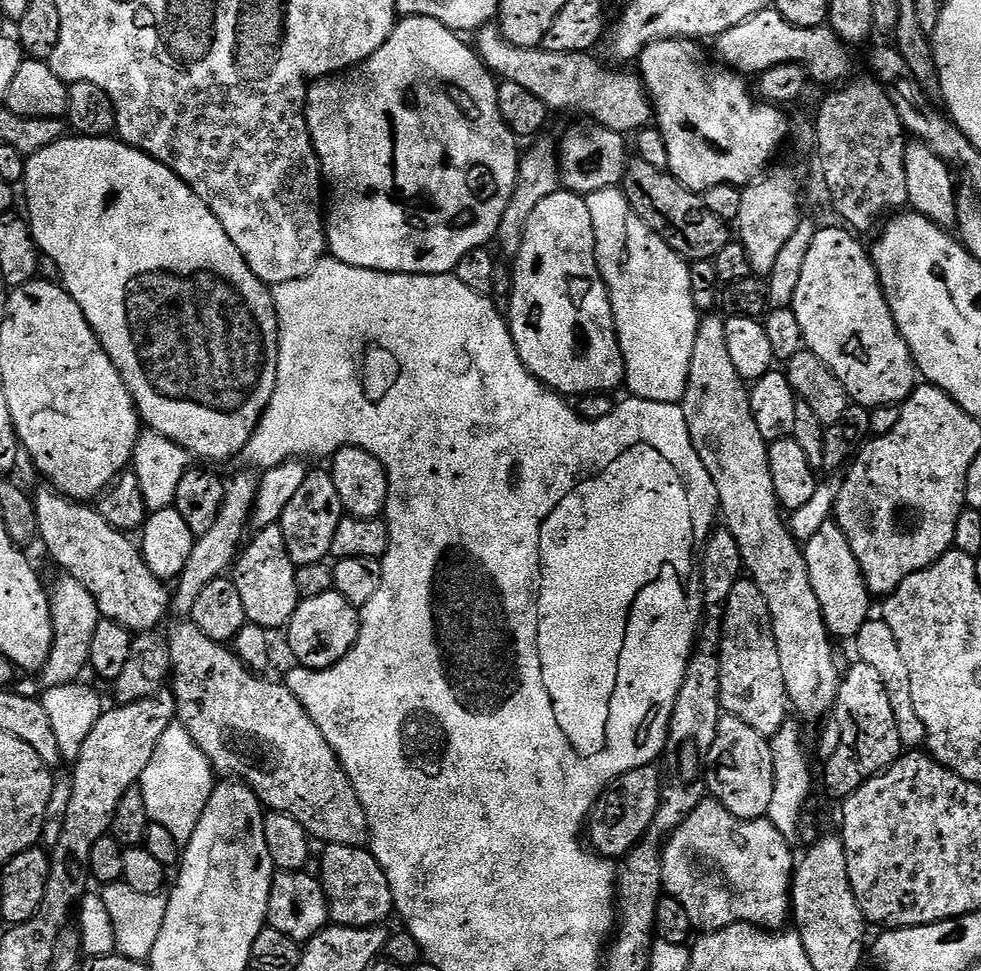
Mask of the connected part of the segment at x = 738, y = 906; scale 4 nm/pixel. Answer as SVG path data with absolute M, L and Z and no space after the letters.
M705 798L664 841L660 853L660 883L667 895L686 906L693 929L701 933L716 932L731 924L754 924L757 928L780 930L789 923L792 911L794 856L792 860L792 848L788 844L791 844L789 837L780 834L767 818L739 820L718 801Z

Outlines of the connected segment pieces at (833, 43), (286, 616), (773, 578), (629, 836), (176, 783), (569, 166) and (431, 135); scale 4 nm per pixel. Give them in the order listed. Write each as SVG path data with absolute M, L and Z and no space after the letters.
M775 7L754 14L754 18L746 18L746 22L738 22L738 26L726 30L726 34L715 37L714 44L717 54L724 59L721 61L741 74L759 74L779 64L801 64L815 83L817 80L820 84L836 86L849 79L848 71L852 68L849 45L831 27L790 26Z
M278 526L259 529L255 535L247 541L234 565L238 595L242 597L242 606L246 606L249 624L265 630L283 629L301 602L296 585L297 566L286 550L286 538L282 538Z
M708 314L701 319L698 326L694 354L690 357L690 374L686 382L686 394L682 401L686 414L686 426L690 430L690 442L694 450L698 450L698 458L702 458L702 466L706 466L714 482L723 523L738 542L743 567L758 586L758 590L762 590L762 598L766 598L766 606L770 610L772 619L774 642L778 642L778 659L782 662L782 678L786 682L791 711L795 715L797 712L801 717L796 716L801 721L820 720L827 712L829 715L833 711L836 691L840 689L842 672L841 669L836 669L836 656L832 653L834 640L824 621L818 594L814 594L814 586L810 582L810 574L801 545L792 535L782 515L780 503L776 501L774 478L770 478L770 462L768 461L769 441L762 438L758 430L758 422L754 422L749 385L740 377L734 361L730 359L726 346L724 322L723 315Z
M656 766L635 768L605 788L586 820L586 840L591 851L605 858L623 858L644 839L654 814L658 814L661 775Z
M174 722L165 734L162 734L154 756L141 776L140 787L149 817L152 817L155 823L165 826L166 830L170 830L176 841L186 844L197 829L215 785L216 776L209 760L190 738L184 726Z
M603 126L592 128L568 133L558 146L561 187L585 198L595 190L619 187L630 159L630 146L629 143L627 146L623 133L610 131Z
M406 16L397 23L390 38L386 38L386 42L382 42L382 46L370 54L370 58L346 72L337 72L335 76L325 76L323 80L315 81L308 89L308 129L330 193L326 204L327 251L344 264L369 268L375 272L443 276L456 269L462 254L470 254L470 250L483 248L495 241L498 222L502 222L502 210L506 210L510 194L514 194L522 148L516 145L519 144L518 137L508 129L498 110L497 77L489 72L479 55L460 40L463 39L457 33L434 18Z

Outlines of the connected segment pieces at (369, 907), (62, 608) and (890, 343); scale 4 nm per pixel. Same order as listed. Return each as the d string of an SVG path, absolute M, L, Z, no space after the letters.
M329 844L323 849L324 853L319 853L320 862L319 881L324 886L324 893L328 899L328 914L332 924L341 924L351 928L374 928L385 923L384 919L394 912L392 903L392 891L390 882L386 882L386 874L382 866L373 858L371 851L367 847L355 848L345 844Z
M65 575L63 579L58 581L56 589L51 589L50 592L52 649L42 673L45 689L73 683L79 677L76 675L82 670L85 671L90 654L90 640L94 638L94 630L102 618L94 598L86 590L86 586L82 586L69 575Z
M847 227L824 228L817 231L810 243L809 253L802 267L798 288L794 291L791 307L798 314L807 351L813 352L846 386L849 397L857 405L871 410L879 404L900 404L908 399L918 384L918 373L912 355L892 317L884 297L876 266L867 247L863 248L857 237Z

